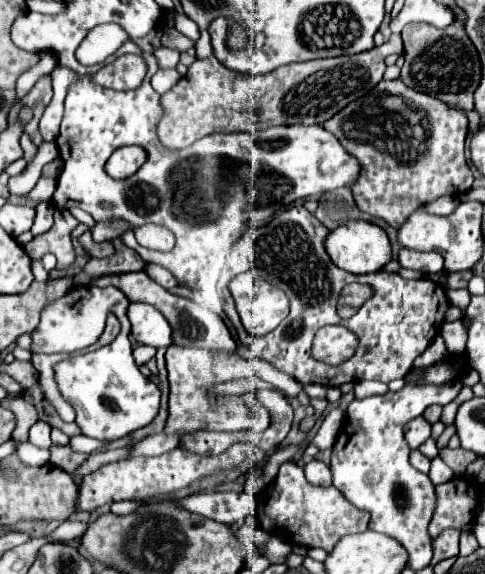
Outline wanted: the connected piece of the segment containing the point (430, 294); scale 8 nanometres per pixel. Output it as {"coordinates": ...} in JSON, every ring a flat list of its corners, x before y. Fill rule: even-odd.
{"coordinates":[[296,205,282,215,274,217,264,227,250,225,248,231,234,243,226,265,224,275,232,279,242,271,254,271,268,283,280,287,290,299,290,315,268,335,252,337,234,307,234,299,226,295,224,313,238,331,238,339,256,355,270,361,276,369,292,375,302,385,318,383,324,387,340,387,344,383,356,383,362,379,376,379,388,383,392,379,404,379,412,369,412,363,432,339,440,333,440,325,450,307,446,289,432,279,402,279,398,273,366,273,354,275,342,271,330,263,322,239,326,239,328,229,314,219,302,205],[348,283,366,283,372,287,372,297,360,307,360,311,350,319,340,319,336,315,336,301,344,285],[342,325,348,327,358,337,358,347,350,359,340,365,326,365,312,357,312,341,320,327]]}

